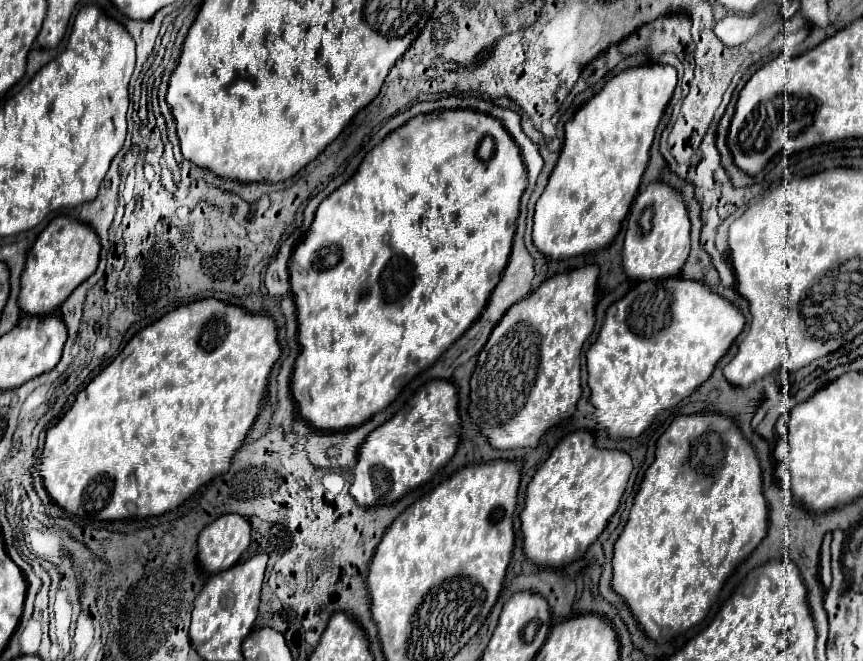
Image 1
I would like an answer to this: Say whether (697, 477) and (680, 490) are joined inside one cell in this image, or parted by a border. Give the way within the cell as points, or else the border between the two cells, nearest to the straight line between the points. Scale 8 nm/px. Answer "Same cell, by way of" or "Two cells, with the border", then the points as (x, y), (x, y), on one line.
Same cell, by way of (688, 481)

